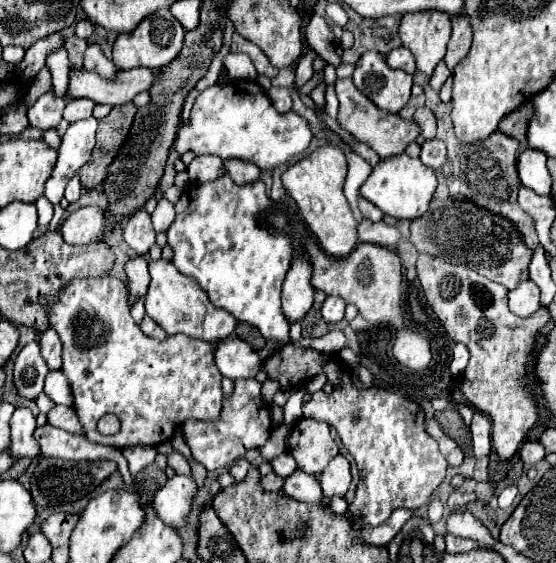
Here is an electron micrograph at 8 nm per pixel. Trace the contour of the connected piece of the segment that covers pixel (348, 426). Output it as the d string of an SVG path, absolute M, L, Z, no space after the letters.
M344 367L344 387L340 387L340 391L332 391L330 395L324 391L312 393L304 401L302 413L316 421L330 421L350 455L356 459L360 481L356 497L348 505L352 519L376 527L378 523L384 523L394 509L416 509L430 501L434 489L446 477L448 461L438 451L438 443L426 433L420 405L380 387L358 391L352 383L350 367Z

